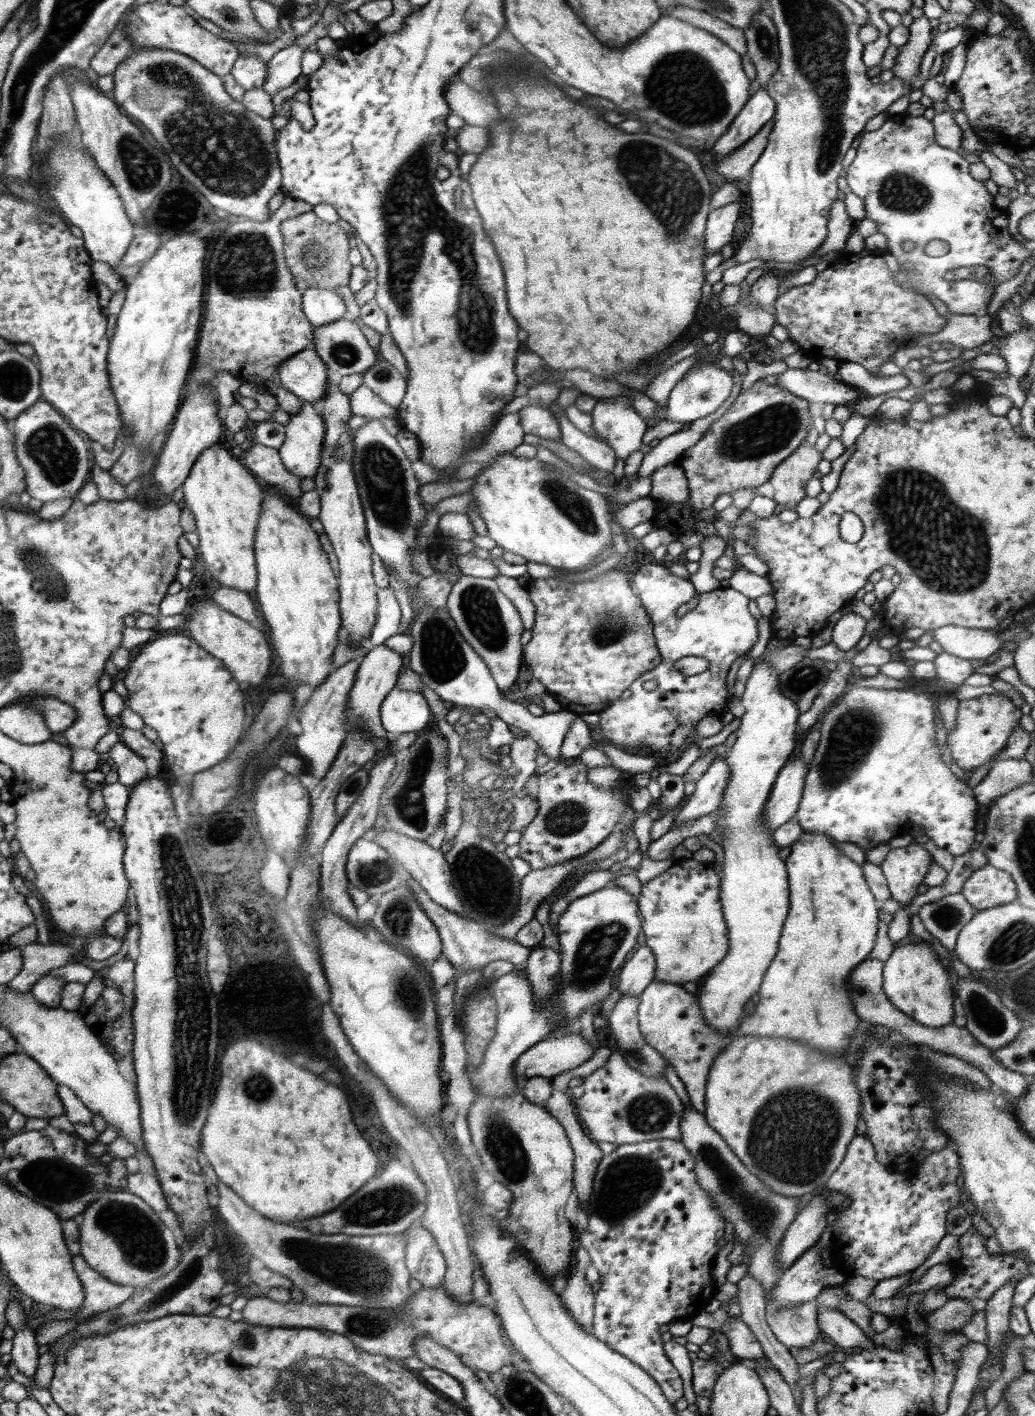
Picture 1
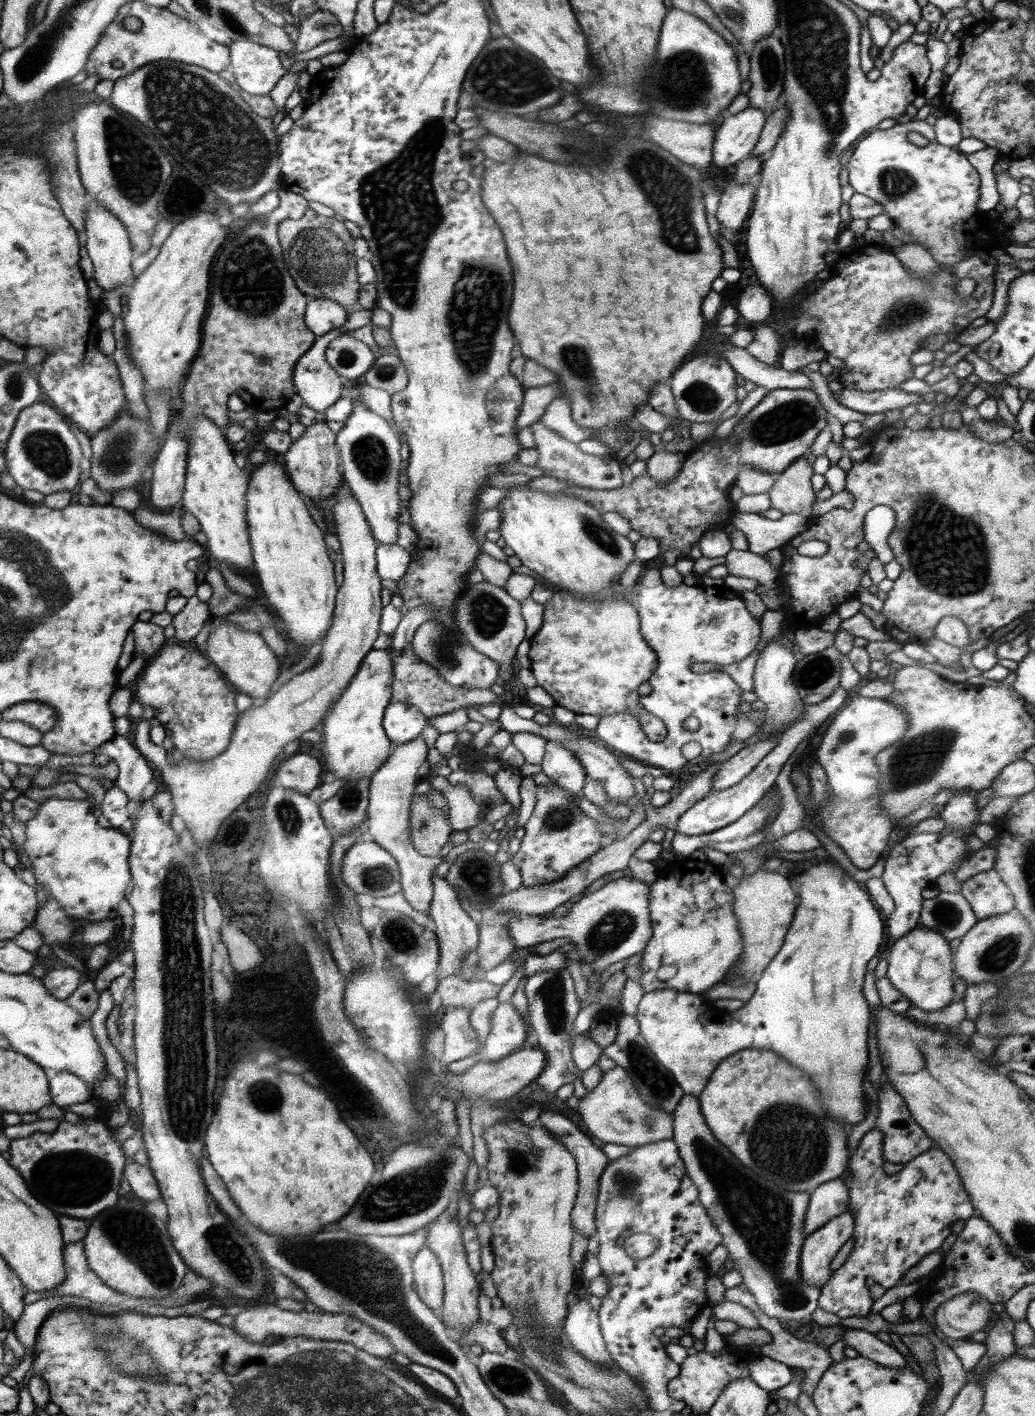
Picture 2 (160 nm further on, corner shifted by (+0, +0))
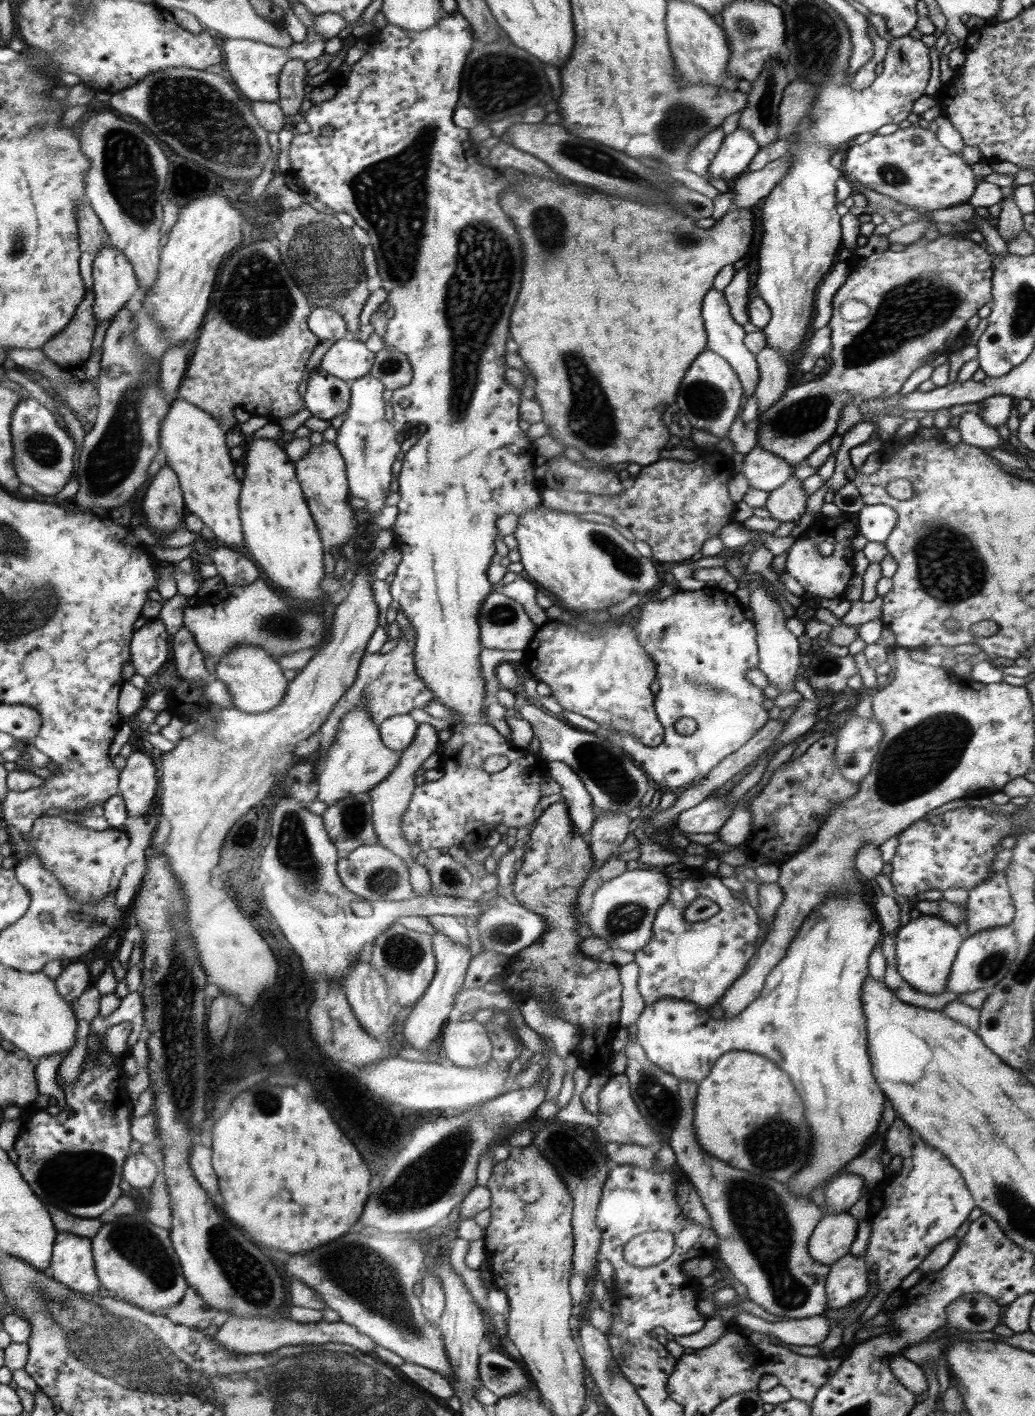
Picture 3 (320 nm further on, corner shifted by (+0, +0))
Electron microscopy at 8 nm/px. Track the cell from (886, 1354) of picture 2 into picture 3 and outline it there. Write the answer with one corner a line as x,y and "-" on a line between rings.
900,1353
886,1355
886,1358
894,1376
900,1381
900,1384
903,1384
918,1398
921,1394
925,1394
925,1392
928,1393
928,1382
920,1365
906,1359
906,1357

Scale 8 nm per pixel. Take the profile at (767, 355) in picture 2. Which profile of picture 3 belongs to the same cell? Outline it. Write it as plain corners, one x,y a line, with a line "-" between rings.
762,341
759,353
755,355
759,368
760,383
755,387
754,394
758,403
758,415
768,410
778,398
788,390
790,370
787,360
777,348

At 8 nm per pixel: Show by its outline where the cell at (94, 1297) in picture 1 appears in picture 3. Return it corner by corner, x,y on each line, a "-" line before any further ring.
57,1231
53,1245
52,1278
85,1295
98,1293
101,1282
96,1274
91,1239

